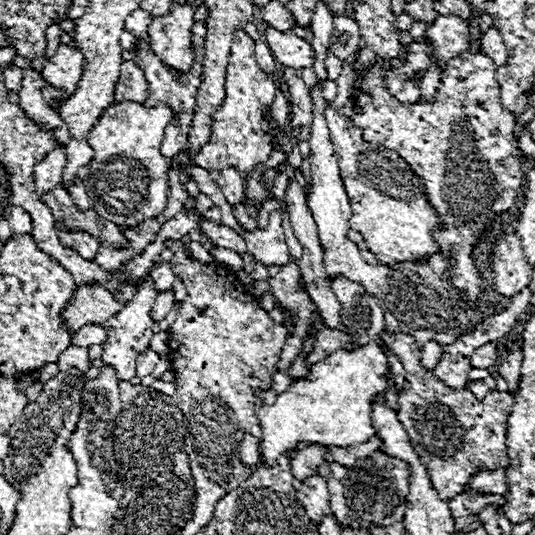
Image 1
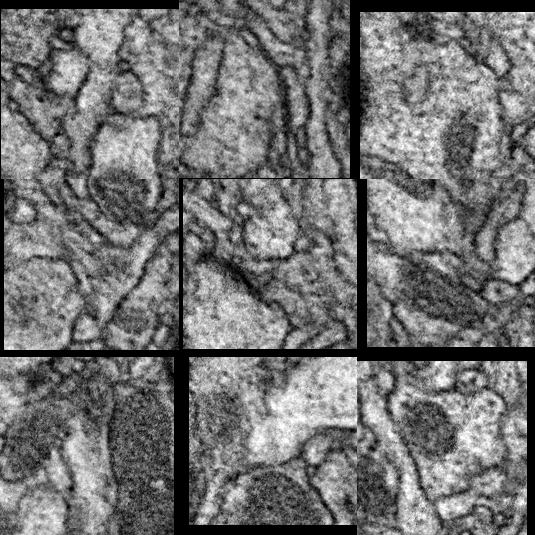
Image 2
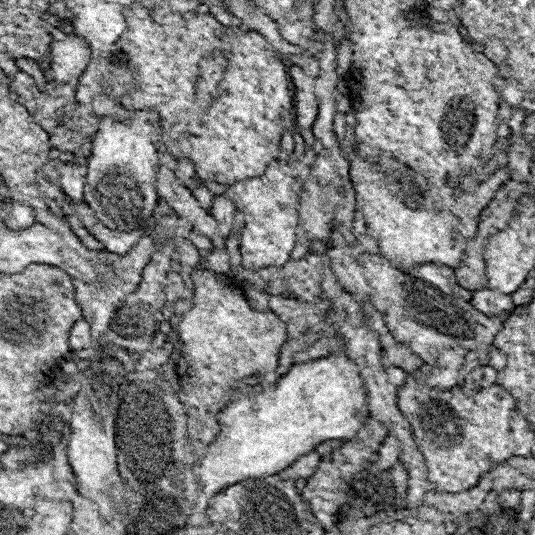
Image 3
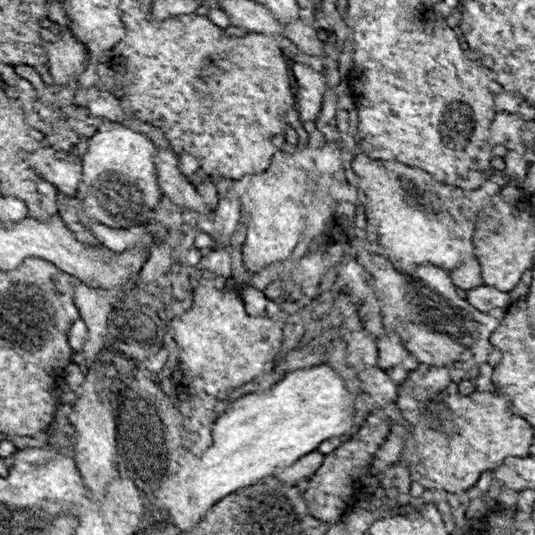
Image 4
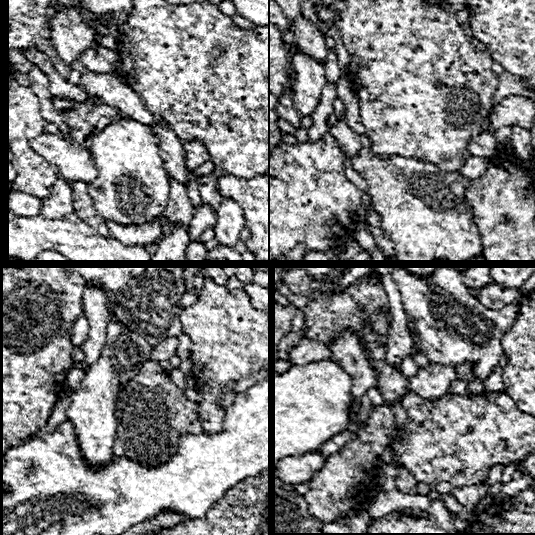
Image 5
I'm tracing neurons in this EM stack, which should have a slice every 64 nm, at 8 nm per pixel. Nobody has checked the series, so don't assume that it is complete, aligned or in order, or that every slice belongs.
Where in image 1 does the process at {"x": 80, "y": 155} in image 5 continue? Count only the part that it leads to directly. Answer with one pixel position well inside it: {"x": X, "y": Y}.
{"x": 78, "y": 194}

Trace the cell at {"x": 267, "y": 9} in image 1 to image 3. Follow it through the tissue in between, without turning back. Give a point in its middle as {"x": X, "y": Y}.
{"x": 297, "y": 28}

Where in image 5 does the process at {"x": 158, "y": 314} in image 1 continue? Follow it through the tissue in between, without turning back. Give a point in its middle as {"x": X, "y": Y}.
{"x": 195, "y": 255}

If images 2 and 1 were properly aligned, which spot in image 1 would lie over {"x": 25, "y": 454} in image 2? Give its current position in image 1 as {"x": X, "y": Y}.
{"x": 29, "y": 452}

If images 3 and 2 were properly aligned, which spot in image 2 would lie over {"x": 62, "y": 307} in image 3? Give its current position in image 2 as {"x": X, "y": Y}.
{"x": 65, "y": 300}

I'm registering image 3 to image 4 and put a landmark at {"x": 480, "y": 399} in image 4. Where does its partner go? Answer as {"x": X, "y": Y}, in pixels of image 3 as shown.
{"x": 483, "y": 401}

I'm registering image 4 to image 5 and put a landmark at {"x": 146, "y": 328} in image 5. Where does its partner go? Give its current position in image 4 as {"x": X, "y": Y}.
{"x": 140, "y": 333}

